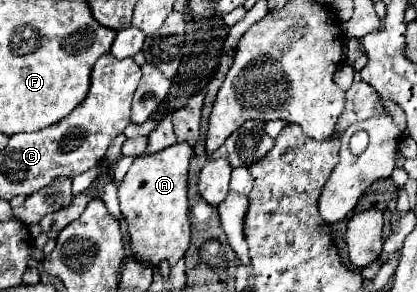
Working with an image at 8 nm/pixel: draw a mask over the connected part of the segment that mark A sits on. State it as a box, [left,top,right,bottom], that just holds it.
[119,142,193,266]

